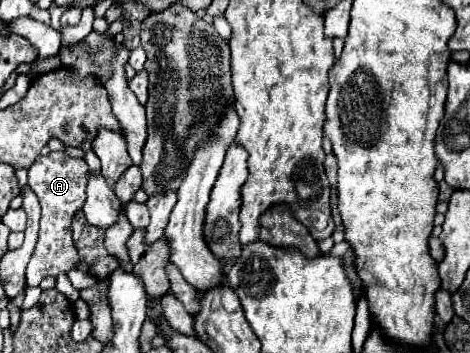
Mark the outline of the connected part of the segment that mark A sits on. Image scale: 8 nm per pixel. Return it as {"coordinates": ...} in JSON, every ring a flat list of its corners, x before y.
{"coordinates":[[52,151,46,157,38,157,28,169,28,185,38,195,42,205,40,237,26,271,26,285,36,287,46,275,60,275,76,269,80,255,72,239,72,219,86,201,86,173,88,165,84,159,72,159,62,151]]}

